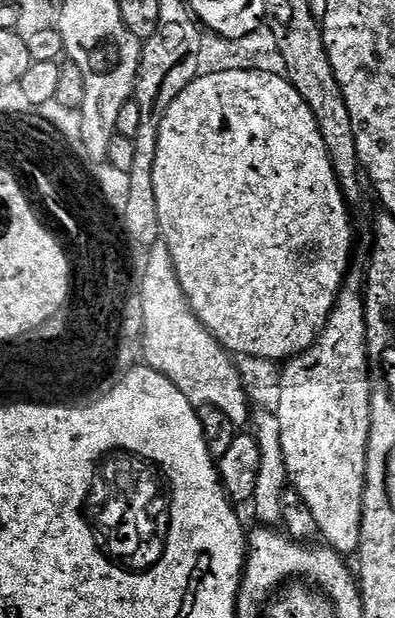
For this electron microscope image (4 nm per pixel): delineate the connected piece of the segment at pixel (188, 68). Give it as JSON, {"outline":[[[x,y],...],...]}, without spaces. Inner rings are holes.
{"outline":[[[261,26],[257,33],[247,35],[242,40],[223,38],[210,31],[204,34],[195,43],[193,57],[186,58],[185,64],[171,68],[163,81],[159,81],[159,90],[155,93],[155,101],[160,108],[166,108],[185,85],[193,83],[201,75],[211,73],[253,71],[271,73],[275,76],[284,75],[284,67],[280,56],[279,45],[275,42],[275,35],[269,27]]]}

